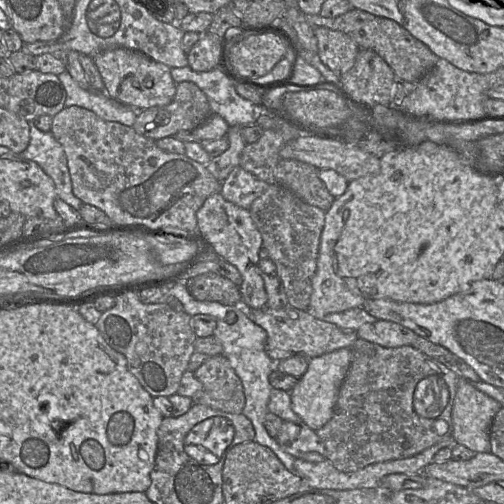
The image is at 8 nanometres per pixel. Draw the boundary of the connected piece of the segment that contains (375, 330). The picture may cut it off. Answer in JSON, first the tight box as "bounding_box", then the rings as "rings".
{"bounding_box":[357,319,417,348],"rings":[[[377,319],[373,323],[365,323],[357,330],[359,338],[379,344],[386,348],[412,345],[417,334],[398,323]]]}

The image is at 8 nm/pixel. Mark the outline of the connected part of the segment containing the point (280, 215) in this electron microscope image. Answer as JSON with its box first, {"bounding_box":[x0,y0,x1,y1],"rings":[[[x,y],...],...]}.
{"bounding_box":[249,183,325,310],"rings":[[[278,183],[269,185],[268,189],[253,201],[249,212],[262,236],[262,245],[266,255],[276,265],[276,272],[283,283],[288,304],[300,310],[307,310],[312,294],[312,278],[317,268],[320,237],[325,223],[325,212],[304,202],[288,188]]]}

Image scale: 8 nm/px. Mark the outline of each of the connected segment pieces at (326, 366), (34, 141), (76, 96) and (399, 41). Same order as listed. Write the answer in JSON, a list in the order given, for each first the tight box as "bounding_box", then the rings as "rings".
[{"bounding_box":[290,349,351,431],"rings":[[[351,349],[338,350],[310,358],[306,372],[298,378],[290,391],[291,408],[314,431],[324,426],[332,417],[340,386],[351,362]]]},{"bounding_box":[20,121,83,209],"rings":[[[33,121],[29,122],[29,144],[20,155],[37,163],[53,180],[57,197],[80,209],[83,202],[73,194],[66,154],[51,131],[41,131]]]},{"bounding_box":[57,70,137,127],"rings":[[[67,70],[57,76],[66,92],[65,107],[79,106],[94,112],[105,121],[119,122],[130,127],[134,124],[137,109],[111,99],[104,92],[83,89]]]},{"bounding_box":[305,8,437,84],"rings":[[[352,8],[347,13],[335,18],[317,15],[305,15],[305,20],[313,27],[327,27],[348,35],[359,49],[376,52],[388,64],[398,81],[415,84],[436,65],[437,57],[424,43],[413,37],[395,21],[374,16],[368,12]]]}]

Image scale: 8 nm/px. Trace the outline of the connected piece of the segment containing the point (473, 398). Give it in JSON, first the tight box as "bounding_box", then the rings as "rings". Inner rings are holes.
{"bounding_box":[452,379,502,453],"rings":[[[459,379],[452,409],[454,443],[476,453],[490,452],[491,424],[502,407],[467,379]]]}

